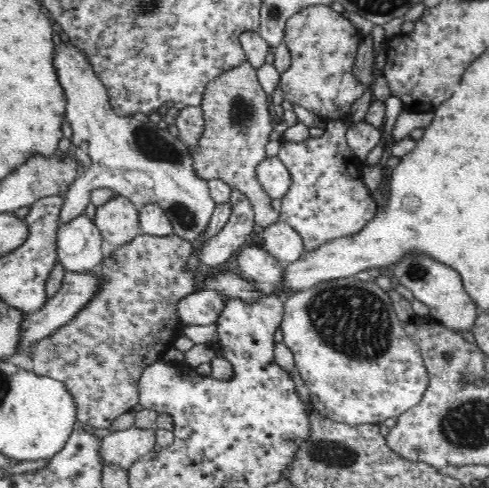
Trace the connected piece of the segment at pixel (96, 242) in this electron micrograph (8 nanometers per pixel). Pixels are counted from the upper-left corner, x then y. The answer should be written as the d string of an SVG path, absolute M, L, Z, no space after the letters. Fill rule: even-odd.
M84 214L70 222L59 222L57 255L65 270L98 271L103 263L103 236Z

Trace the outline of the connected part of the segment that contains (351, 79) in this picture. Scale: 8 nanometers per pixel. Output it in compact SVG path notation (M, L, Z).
M326 4L304 6L286 20L282 44L290 49L290 68L281 75L280 88L288 103L304 107L322 119L349 118L352 105L364 94L364 87L354 75L354 60L362 33L348 19Z

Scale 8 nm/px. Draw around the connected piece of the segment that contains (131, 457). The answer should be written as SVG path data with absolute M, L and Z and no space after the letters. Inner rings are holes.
M130 427L126 430L109 432L101 438L100 456L103 464L116 464L128 471L130 466L156 449L154 429Z

